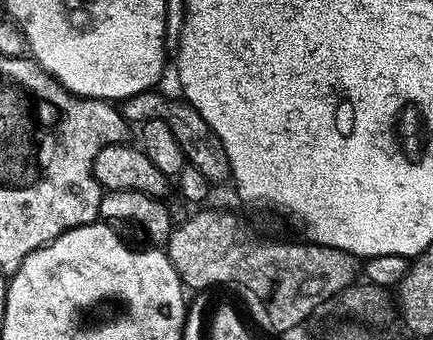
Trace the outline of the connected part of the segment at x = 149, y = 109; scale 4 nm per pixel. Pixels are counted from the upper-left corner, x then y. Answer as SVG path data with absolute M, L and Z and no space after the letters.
M150 91L141 94L140 97L127 98L120 106L121 116L129 123L163 119L171 127L175 139L179 139L179 147L186 162L199 167L199 171L209 181L210 186L217 187L224 181L228 182L231 177L231 163L227 159L227 151L223 151L223 143L219 143L219 135L215 135L215 131L207 127L204 119L188 103L178 101L169 102L167 98L160 97L157 91Z

